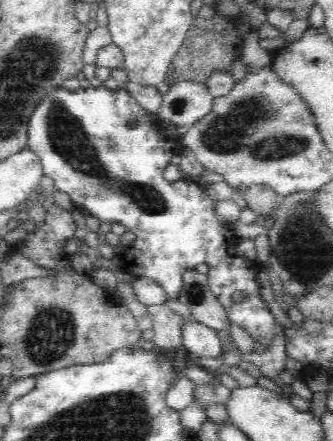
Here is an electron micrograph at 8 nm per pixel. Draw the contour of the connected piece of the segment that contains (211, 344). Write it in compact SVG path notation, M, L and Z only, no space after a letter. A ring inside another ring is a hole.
M190 319L185 325L183 349L193 361L200 357L212 357L212 359L222 357L223 359L224 344L215 330Z

